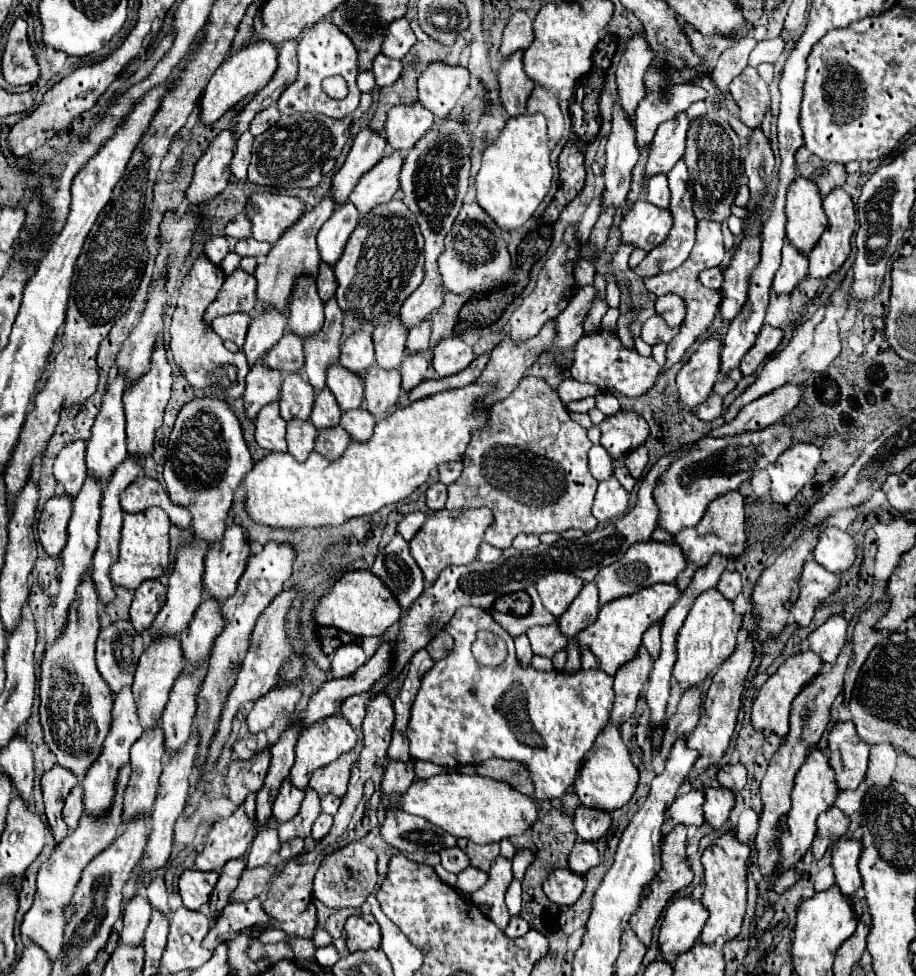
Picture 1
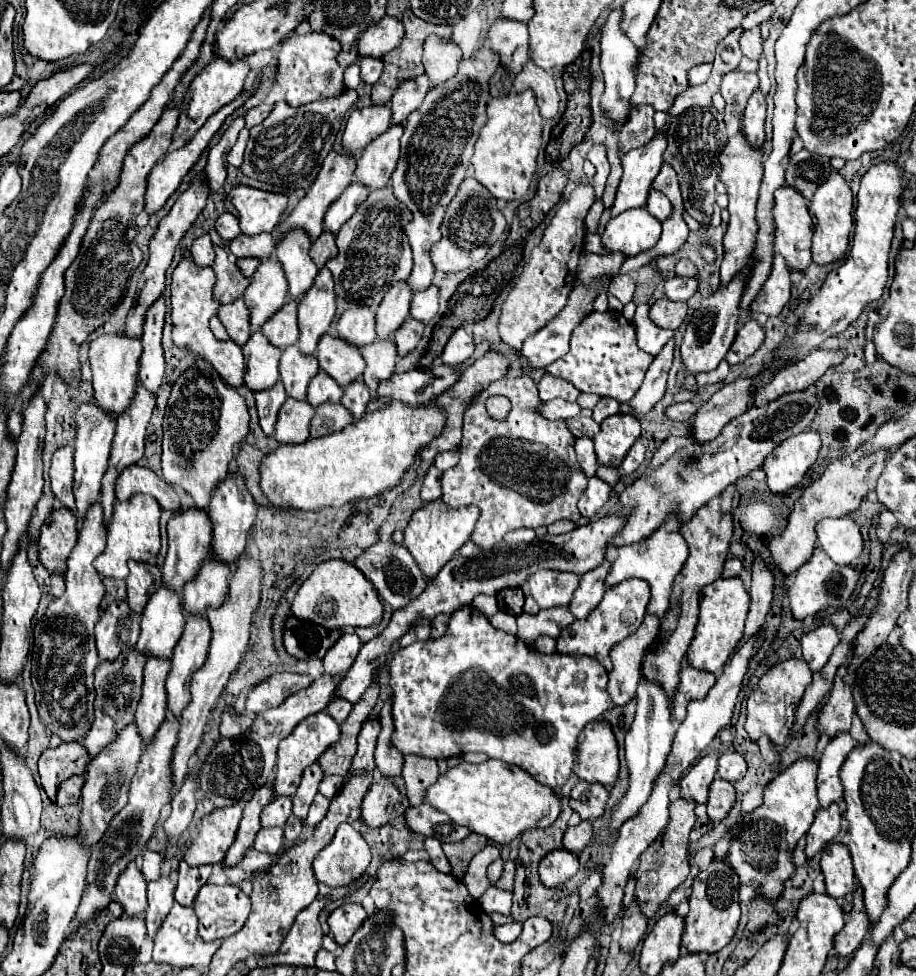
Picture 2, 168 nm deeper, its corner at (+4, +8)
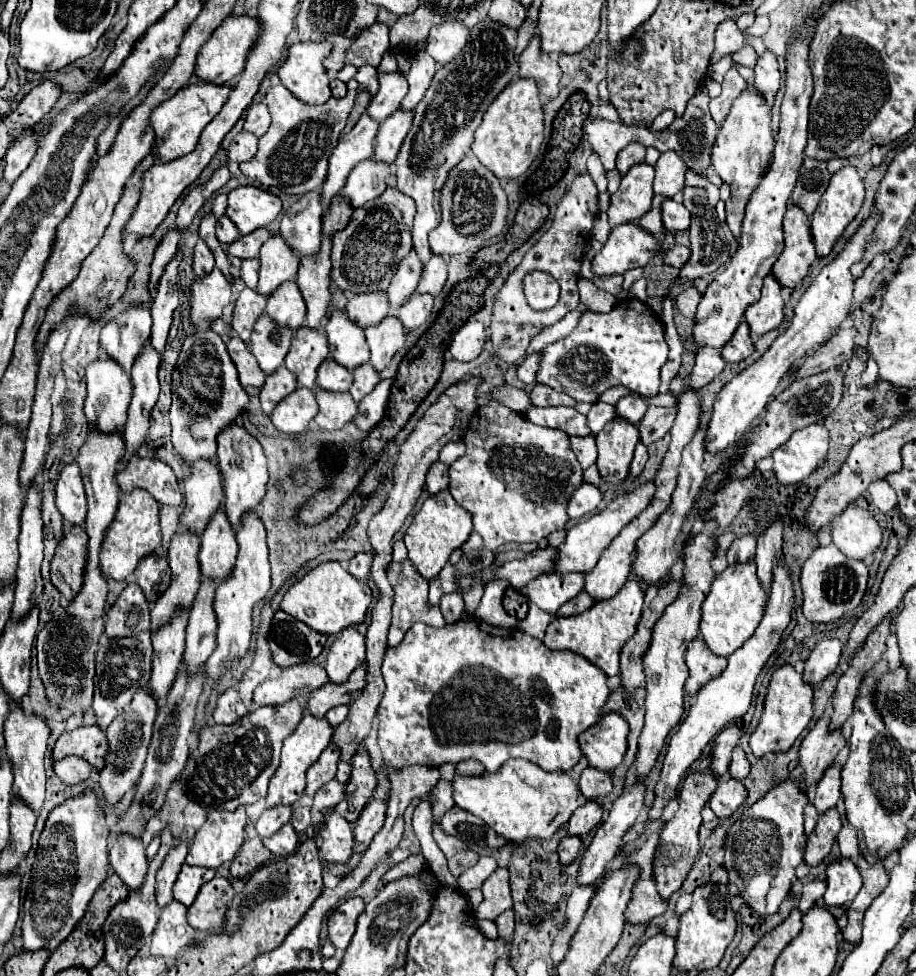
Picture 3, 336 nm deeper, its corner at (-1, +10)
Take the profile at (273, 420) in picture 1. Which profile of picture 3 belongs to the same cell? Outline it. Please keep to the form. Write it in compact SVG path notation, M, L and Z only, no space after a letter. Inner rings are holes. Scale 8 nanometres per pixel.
M286 366L278 368L278 372L266 376L264 386L260 388L260 402L262 410L266 414L272 414L272 410L280 404L282 398L286 398L290 392L298 388L298 382L294 380L294 374L286 370Z

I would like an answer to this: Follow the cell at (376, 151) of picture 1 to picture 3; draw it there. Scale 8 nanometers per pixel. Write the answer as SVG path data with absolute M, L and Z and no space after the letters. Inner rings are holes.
M400 72L380 74L380 88L372 96L366 108L368 116L374 118L376 122L384 122L400 108L400 102L404 100L406 92L408 92L408 82Z

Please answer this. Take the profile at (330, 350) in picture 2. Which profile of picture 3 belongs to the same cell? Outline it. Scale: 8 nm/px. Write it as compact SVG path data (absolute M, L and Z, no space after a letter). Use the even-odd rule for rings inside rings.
M332 312L324 330L330 344L330 358L344 368L354 370L370 360L364 330L350 322L344 312Z

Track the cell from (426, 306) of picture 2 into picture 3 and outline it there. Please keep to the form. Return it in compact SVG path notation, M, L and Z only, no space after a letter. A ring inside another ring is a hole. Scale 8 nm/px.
M432 256L430 262L424 266L424 272L422 272L422 280L416 288L418 294L430 294L430 296L438 296L446 284L446 262L444 258L440 256Z

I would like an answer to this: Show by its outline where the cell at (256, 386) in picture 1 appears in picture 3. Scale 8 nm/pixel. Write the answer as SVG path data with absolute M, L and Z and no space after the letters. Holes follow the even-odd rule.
M262 314L252 332L250 352L256 356L260 368L270 374L284 364L284 356L290 350L290 340L292 334L288 328L280 328L274 320Z

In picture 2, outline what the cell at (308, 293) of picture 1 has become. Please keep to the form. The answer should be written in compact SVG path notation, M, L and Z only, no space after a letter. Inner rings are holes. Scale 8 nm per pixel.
M293 230L293 234L285 234L285 238L281 238L275 248L275 256L283 264L289 282L289 294L293 298L299 298L305 290L309 290L319 272L319 268L313 266L313 260L309 258L309 246L309 234L305 234L305 230Z

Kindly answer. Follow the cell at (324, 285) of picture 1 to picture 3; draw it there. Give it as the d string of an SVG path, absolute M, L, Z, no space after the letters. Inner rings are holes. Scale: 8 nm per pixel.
M334 200L334 204L330 204L330 208L322 216L322 234L332 236L334 232L344 230L350 222L350 216L352 216L350 204L342 204L342 200Z

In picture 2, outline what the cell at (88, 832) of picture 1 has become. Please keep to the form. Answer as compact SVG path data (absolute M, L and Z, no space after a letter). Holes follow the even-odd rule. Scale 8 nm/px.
M131 722L129 726L121 728L117 732L117 738L113 738L113 742L109 742L109 746L105 746L105 750L101 750L91 760L85 774L85 786L83 786L83 798L81 798L81 806L83 806L81 832L77 836L77 840L83 842L85 846L93 846L105 834L113 814L117 814L125 806L127 794L129 794L129 782L137 770L141 750L143 750L141 734L137 734L137 724Z

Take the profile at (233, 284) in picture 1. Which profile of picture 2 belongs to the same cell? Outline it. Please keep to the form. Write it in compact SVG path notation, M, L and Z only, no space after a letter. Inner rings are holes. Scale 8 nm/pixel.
M215 246L215 254L217 254L217 258L211 268L215 270L217 282L215 282L213 292L221 300L221 304L229 304L229 302L237 300L239 296L243 296L249 280L241 274L237 264L229 260L227 250L223 250L221 246Z

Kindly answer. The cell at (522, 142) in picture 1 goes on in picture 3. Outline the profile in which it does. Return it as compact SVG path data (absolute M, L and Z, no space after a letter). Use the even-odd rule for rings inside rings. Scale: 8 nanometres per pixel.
M520 78L510 82L486 110L482 124L476 130L472 152L480 164L484 164L498 180L506 182L522 176L536 160L540 144L544 140L544 112L540 104L540 92L534 80Z

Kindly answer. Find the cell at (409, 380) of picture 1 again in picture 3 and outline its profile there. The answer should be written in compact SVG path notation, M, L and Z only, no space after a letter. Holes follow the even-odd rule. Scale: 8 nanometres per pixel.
M414 294L400 310L398 310L398 320L404 324L406 330L416 330L424 326L432 314L434 300L432 296L418 296Z

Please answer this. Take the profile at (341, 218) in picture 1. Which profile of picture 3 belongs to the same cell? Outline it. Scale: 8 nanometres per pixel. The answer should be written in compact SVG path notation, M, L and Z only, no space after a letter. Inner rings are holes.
M364 160L350 172L350 180L346 182L346 188L342 188L342 198L350 202L352 208L362 206L376 196L380 196L386 190L386 176L390 168L386 164L374 164L372 160Z

